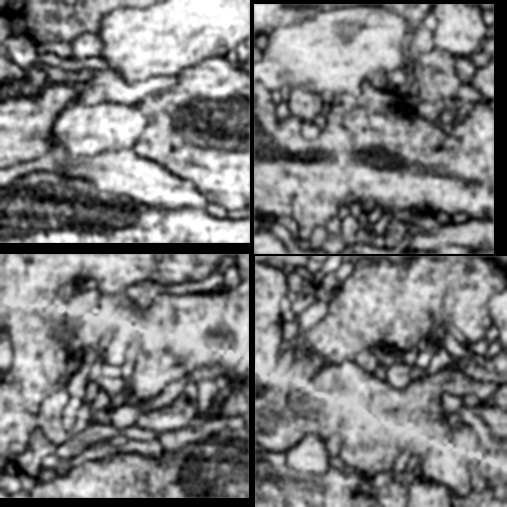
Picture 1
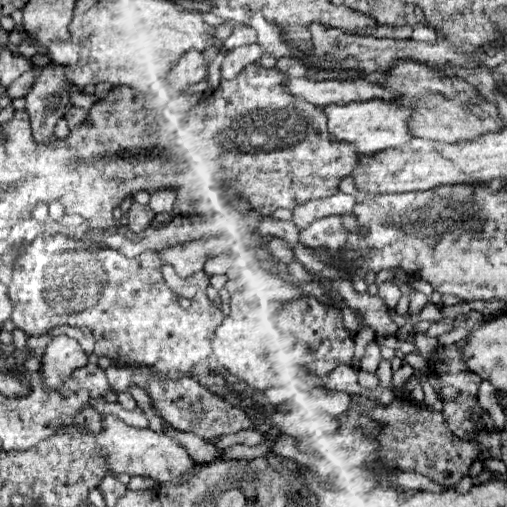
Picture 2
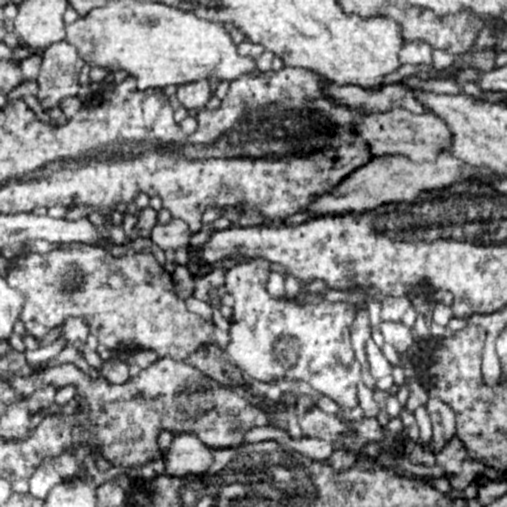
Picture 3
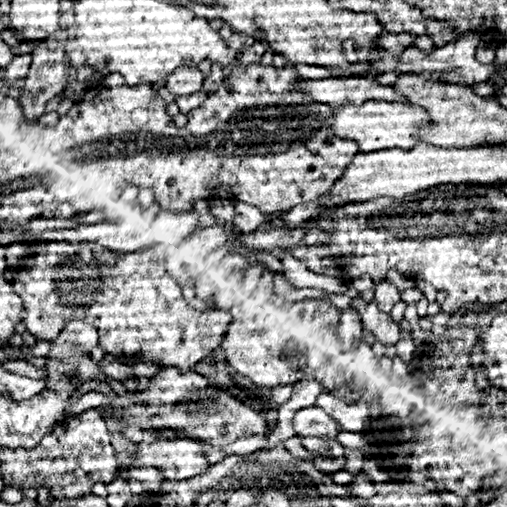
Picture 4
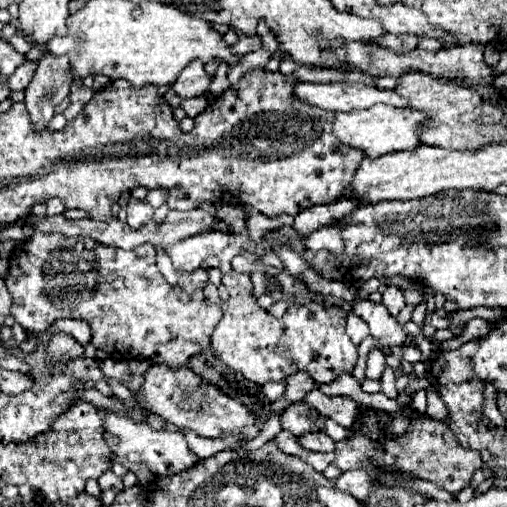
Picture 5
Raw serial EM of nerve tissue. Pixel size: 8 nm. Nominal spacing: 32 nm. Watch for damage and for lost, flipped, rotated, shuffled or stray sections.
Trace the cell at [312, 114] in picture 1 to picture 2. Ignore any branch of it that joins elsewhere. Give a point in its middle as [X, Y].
[191, 70]

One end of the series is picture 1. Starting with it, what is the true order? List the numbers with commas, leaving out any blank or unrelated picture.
1, 3, 4, 5, 2

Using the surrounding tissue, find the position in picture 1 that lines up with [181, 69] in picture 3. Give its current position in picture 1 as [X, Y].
[318, 75]

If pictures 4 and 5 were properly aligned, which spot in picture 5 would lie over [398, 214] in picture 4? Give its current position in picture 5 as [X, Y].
[406, 219]

